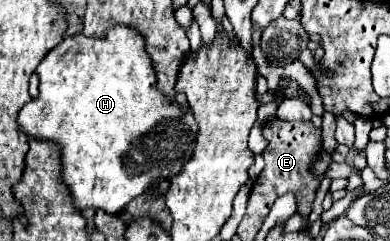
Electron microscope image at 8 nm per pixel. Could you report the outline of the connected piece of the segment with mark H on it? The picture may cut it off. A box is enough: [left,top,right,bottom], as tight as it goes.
[17,27,195,214]

